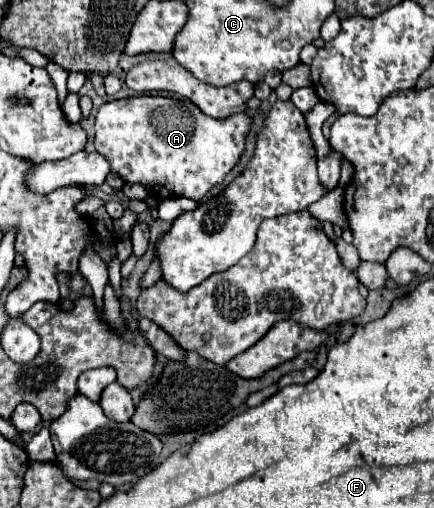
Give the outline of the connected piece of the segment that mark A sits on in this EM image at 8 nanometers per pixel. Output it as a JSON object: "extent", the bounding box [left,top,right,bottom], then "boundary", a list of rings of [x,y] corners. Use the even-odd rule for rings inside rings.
{"extent":[96,96,252,200],"boundary":[[[132,96],[100,106],[96,114],[96,150],[108,156],[112,162],[112,172],[128,184],[142,184],[152,198],[164,200],[174,196],[202,200],[216,184],[220,184],[232,168],[240,162],[246,150],[246,134],[252,126],[252,116],[234,114],[224,120],[206,116],[190,100],[172,100],[166,96]]]}

